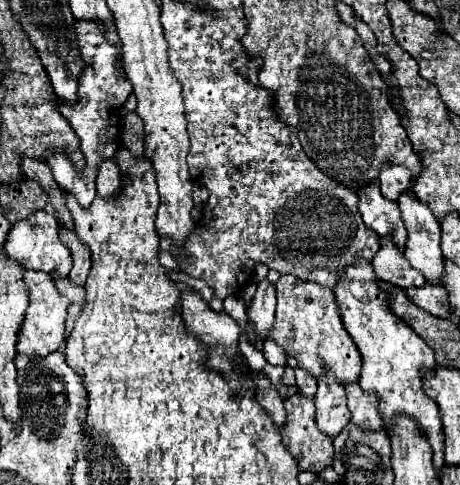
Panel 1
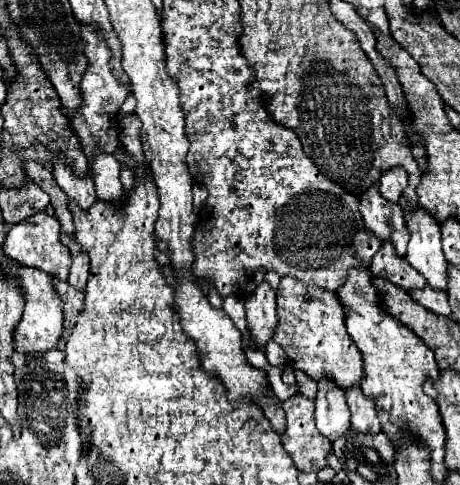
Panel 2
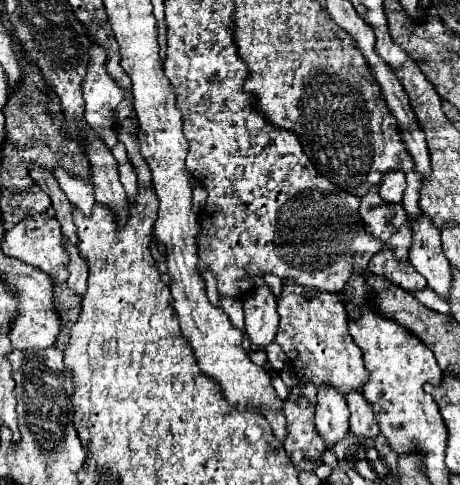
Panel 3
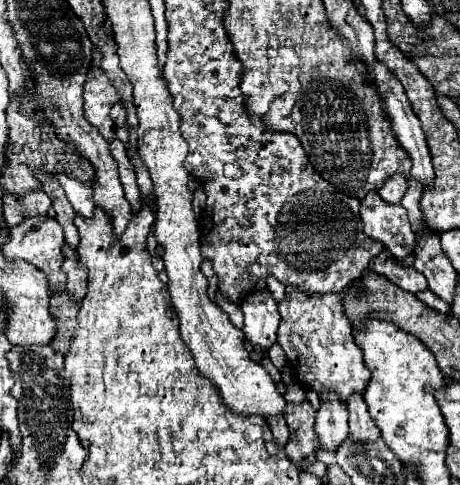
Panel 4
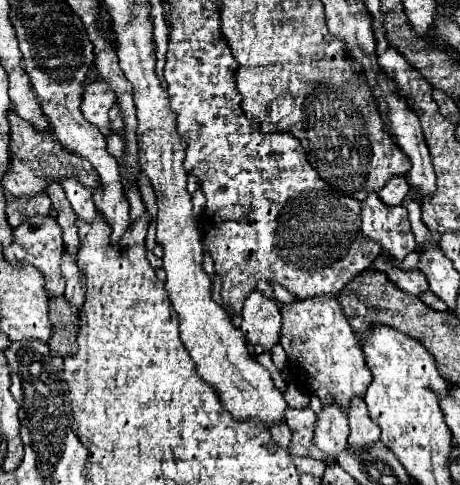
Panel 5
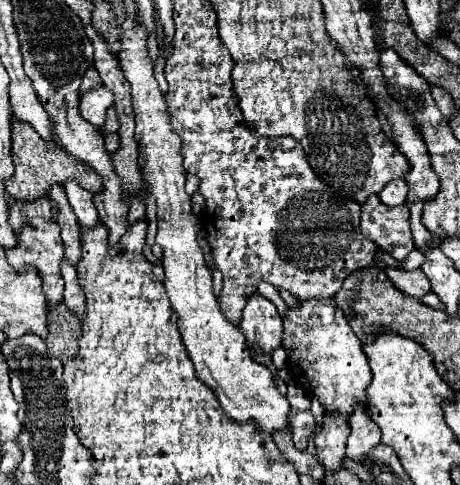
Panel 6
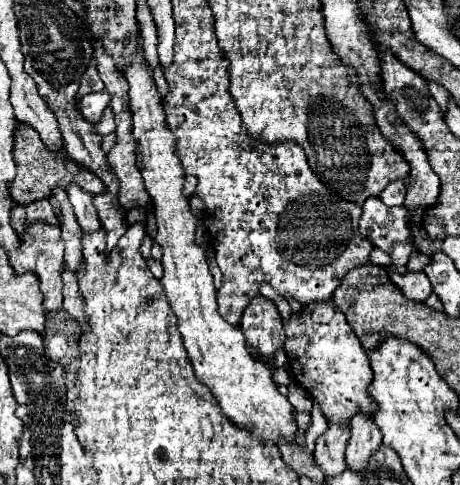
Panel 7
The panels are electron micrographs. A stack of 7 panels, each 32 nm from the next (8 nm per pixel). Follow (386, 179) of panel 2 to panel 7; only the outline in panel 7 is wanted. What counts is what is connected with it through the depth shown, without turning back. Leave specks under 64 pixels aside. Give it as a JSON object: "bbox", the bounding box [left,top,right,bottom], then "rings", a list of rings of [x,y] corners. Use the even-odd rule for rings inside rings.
{"bbox":[380,180,406,206],"rings":[[[396,180],[392,184],[388,184],[388,188],[384,188],[384,192],[380,194],[380,200],[386,206],[402,206],[404,204],[404,194],[406,194],[406,186],[402,180]]]}

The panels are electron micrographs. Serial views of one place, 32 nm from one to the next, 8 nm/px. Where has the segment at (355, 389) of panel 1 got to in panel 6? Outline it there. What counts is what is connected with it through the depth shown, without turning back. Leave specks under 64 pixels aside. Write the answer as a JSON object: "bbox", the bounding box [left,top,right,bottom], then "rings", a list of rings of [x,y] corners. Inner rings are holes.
{"bbox":[346,404,380,462],"rings":[[[356,404],[354,412],[348,420],[350,424],[350,438],[348,438],[348,446],[346,446],[346,456],[354,462],[364,462],[364,458],[368,456],[370,450],[374,450],[380,440],[380,428],[376,428],[376,424],[372,424],[370,416],[366,414],[364,406]]]}

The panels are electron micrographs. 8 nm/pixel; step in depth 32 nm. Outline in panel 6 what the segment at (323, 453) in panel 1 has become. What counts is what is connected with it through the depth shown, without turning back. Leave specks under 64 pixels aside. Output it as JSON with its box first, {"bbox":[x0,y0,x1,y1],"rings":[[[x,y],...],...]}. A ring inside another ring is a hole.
{"bbox":[292,410,314,450],"rings":[[[292,410],[292,440],[298,450],[306,450],[308,436],[314,430],[314,416],[310,410]]]}

